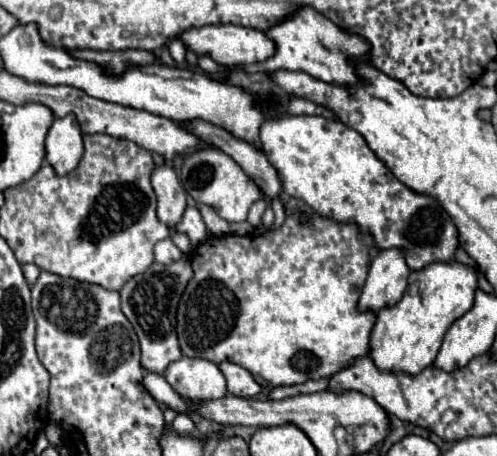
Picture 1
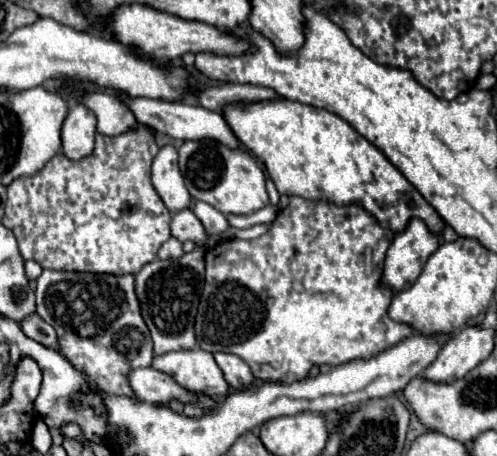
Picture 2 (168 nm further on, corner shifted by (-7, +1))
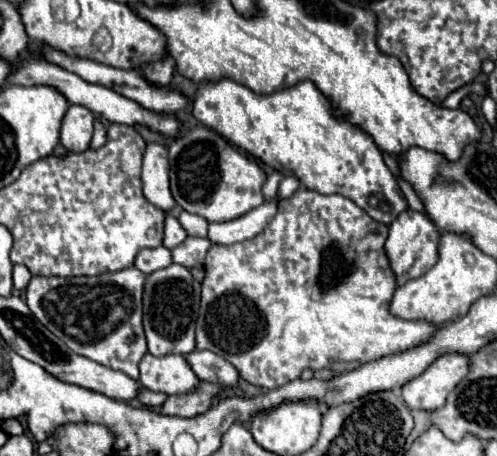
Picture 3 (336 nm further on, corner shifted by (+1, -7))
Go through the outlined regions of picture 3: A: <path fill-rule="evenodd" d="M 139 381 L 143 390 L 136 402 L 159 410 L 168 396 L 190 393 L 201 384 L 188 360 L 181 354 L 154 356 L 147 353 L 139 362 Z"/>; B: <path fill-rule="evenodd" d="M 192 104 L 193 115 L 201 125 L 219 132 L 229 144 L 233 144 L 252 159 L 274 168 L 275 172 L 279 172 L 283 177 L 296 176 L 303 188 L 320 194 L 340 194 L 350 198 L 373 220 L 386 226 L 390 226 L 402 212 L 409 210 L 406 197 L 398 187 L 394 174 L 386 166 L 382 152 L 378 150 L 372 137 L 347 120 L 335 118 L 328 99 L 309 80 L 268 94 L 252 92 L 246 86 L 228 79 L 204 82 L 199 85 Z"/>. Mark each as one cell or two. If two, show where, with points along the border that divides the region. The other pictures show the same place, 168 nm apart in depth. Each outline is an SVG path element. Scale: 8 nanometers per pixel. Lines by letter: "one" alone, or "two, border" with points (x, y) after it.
A: two, border (143, 388), (146, 387), (152, 391), (168, 395)
B: one

